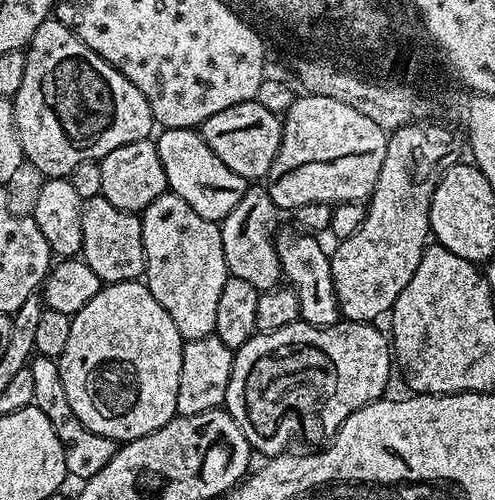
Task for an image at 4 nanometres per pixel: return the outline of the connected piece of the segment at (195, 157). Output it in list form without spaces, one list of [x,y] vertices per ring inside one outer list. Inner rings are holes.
[[[167,128],[160,134],[162,136],[156,137],[155,143],[159,150],[159,158],[163,162],[163,170],[167,174],[168,191],[183,198],[183,202],[187,202],[187,206],[191,206],[191,210],[195,210],[195,214],[208,220],[218,222],[224,220],[227,214],[231,214],[231,210],[235,210],[235,206],[239,206],[239,198],[243,198],[247,181],[239,174],[235,174],[235,170],[231,170],[228,166],[223,166],[223,162],[219,162],[219,158],[211,150],[211,146],[207,146],[207,142],[203,142],[200,131],[192,128]]]

